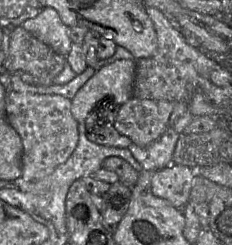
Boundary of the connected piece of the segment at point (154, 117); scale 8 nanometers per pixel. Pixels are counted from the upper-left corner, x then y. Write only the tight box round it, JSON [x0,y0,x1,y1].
[114,98,174,147]

